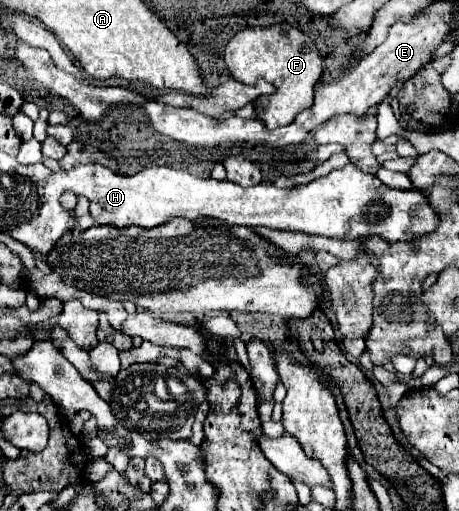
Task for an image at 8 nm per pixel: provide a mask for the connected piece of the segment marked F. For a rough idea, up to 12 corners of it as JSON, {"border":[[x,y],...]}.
{"border":[[291,25],[243,29],[225,47],[233,79],[275,85],[253,101],[267,129],[313,105],[315,43]]}

